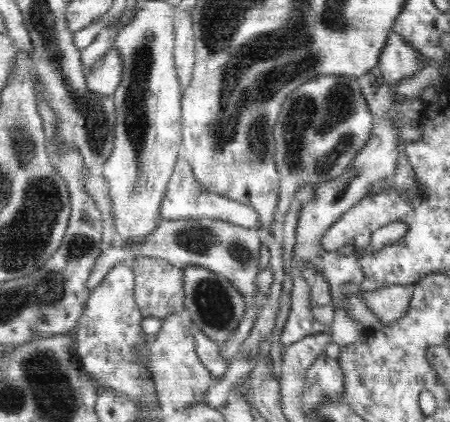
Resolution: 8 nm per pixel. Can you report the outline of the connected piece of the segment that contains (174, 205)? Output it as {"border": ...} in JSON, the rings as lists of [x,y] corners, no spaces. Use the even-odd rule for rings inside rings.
{"border":[[[182,155],[177,158],[174,173],[172,173],[172,177],[168,181],[166,195],[164,195],[162,205],[160,205],[160,214],[162,214],[163,219],[172,221],[178,221],[178,219],[204,219],[204,217],[208,217],[228,221],[244,228],[258,229],[261,226],[258,214],[249,205],[242,205],[237,201],[232,201],[223,195],[208,191],[203,185],[200,185],[199,181],[194,177],[191,165]]]}

